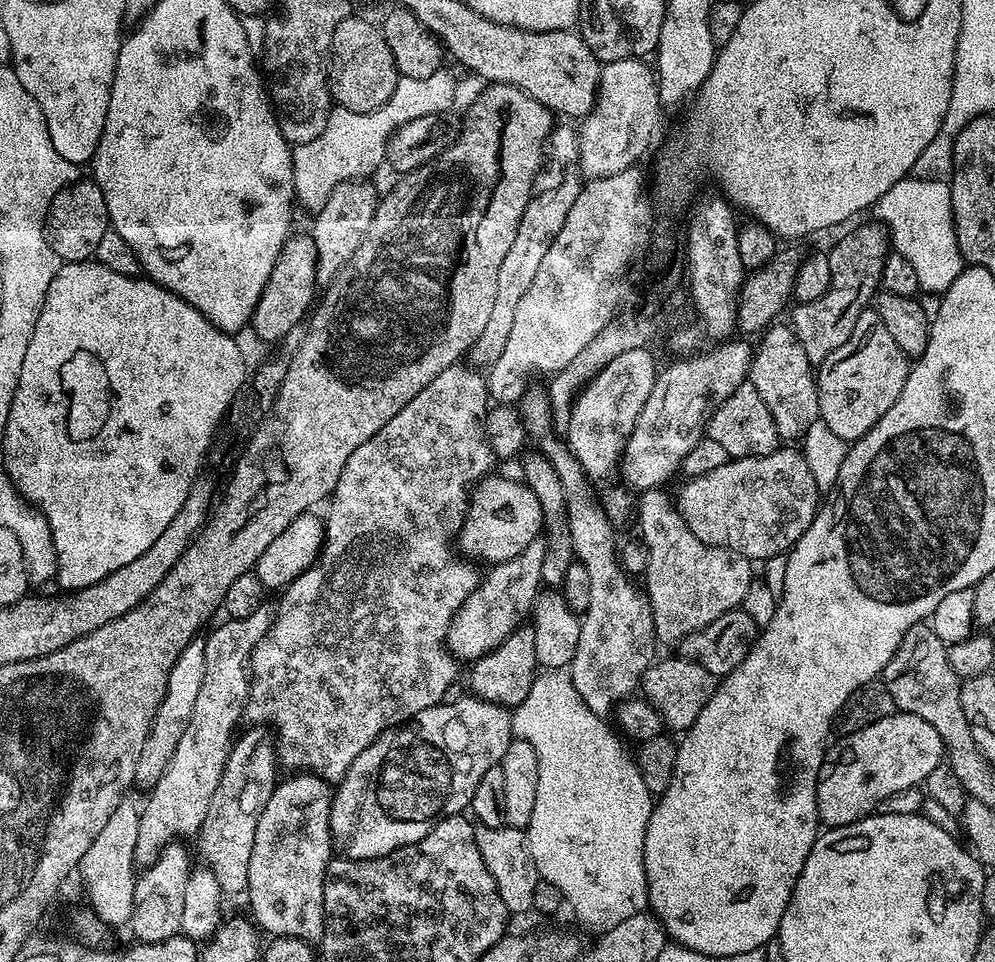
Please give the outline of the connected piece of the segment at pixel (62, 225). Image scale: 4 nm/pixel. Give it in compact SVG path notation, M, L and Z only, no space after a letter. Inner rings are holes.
M82 178L63 188L48 207L44 216L44 237L47 245L63 263L89 260L102 242L104 233L110 230L109 211L102 190L90 178Z

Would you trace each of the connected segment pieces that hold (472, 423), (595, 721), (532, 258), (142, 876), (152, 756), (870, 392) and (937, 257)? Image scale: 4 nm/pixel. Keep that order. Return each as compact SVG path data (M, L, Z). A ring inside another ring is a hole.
M464 362L451 364L438 374L438 378L430 382L430 386L414 394L414 398L410 398L410 402L406 402L406 406L402 406L402 410L398 410L398 414L394 414L394 418L390 418L390 422L386 422L386 426L382 426L382 430L378 430L378 434L374 434L370 442L362 442L362 446L358 446L358 450L350 454L338 478L338 486L334 486L326 504L328 516L326 515L324 520L324 546L320 549L320 555L304 573L294 578L279 593L280 601L274 604L270 630L252 651L244 720L252 726L271 726L274 729L279 763L283 767L285 764L286 767L292 768L288 770L307 770L313 776L321 776L323 780L339 782L346 770L350 770L354 758L358 758L358 754L362 754L366 746L375 742L385 728L395 728L398 724L406 723L422 710L441 703L449 695L447 692L456 680L458 667L458 661L446 643L450 622L462 602L466 602L466 598L470 597L482 579L481 570L479 572L476 569L479 567L471 559L461 555L454 541L459 537L460 527L468 514L470 490L493 471L494 457L486 435L489 407L490 397L485 373Z
M541 671L525 700L511 713L513 737L530 742L538 754L538 799L534 801L526 835L540 879L558 886L567 907L572 907L573 914L596 934L643 913L648 908L644 839L654 797L646 782L642 782L635 759L608 730L608 722L582 702L571 675L563 671Z
M553 127L548 135L546 145L546 163L538 177L544 188L537 187L532 197L528 199L526 210L522 214L522 222L518 222L518 234L514 234L514 242L502 258L502 267L498 269L498 286L494 293L494 307L486 321L486 330L478 338L470 353L470 360L476 366L490 366L498 362L502 350L510 338L510 329L514 326L514 314L518 310L518 302L530 290L530 282L534 282L534 274L542 262L546 250L550 250L550 242L562 230L562 222L566 222L566 214L570 214L570 206L578 198L582 187L582 173L580 170L580 151L578 150L579 131L575 127Z
M183 843L167 844L152 864L147 865L135 877L133 886L133 912L128 923L139 943L153 944L164 941L180 932L182 922L182 902L186 895L186 878L190 871L188 852Z
M203 639L191 640L182 654L178 654L178 662L170 670L170 678L166 682L166 692L158 710L152 719L152 725L146 738L146 746L142 746L142 754L138 757L135 783L151 786L162 778L162 770L174 758L174 749L178 747L178 738L182 738L182 730L186 730L186 722L190 722L190 710L194 710L194 698L198 698L198 689L202 686L202 670L206 662Z
M875 307L865 308L864 313L854 322L850 338L846 338L846 342L842 342L838 350L828 353L828 357L819 361L815 369L820 419L824 420L838 438L847 442L860 440L874 427L878 418L882 418L882 414L886 414L886 410L894 406L898 394L902 394L902 386L906 386L909 367L909 357L902 350L898 350L898 342L894 342L886 326L882 326L882 318L878 318Z
M907 176L873 205L872 214L888 229L893 251L911 263L925 292L942 294L960 272L962 257L953 226L952 189L945 181Z

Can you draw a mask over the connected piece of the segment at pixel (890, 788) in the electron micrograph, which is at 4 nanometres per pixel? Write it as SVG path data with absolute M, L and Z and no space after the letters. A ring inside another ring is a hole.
M899 710L837 741L827 749L824 765L820 767L820 779L816 781L816 809L821 825L828 828L841 828L858 822L863 816L873 815L882 798L890 798L897 790L923 785L923 780L946 760L943 738L938 731L927 720Z

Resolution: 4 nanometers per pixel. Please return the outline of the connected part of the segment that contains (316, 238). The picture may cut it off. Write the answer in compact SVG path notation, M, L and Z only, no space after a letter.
M367 179L347 180L345 184L339 184L326 198L326 206L322 206L320 212L315 213L310 229L312 241L316 246L316 283L326 286L340 273L354 258L354 250L362 246L362 238L366 238L366 230L370 230L370 222L374 222L376 205L378 203L378 191Z

